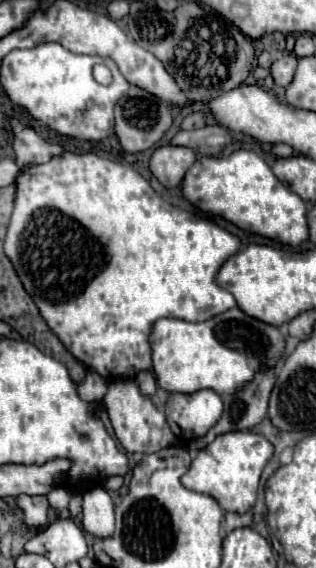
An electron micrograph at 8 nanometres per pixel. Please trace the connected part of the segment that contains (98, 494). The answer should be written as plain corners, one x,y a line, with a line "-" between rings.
94,488
84,494
82,526
96,538
108,538
114,530
114,502
104,488

